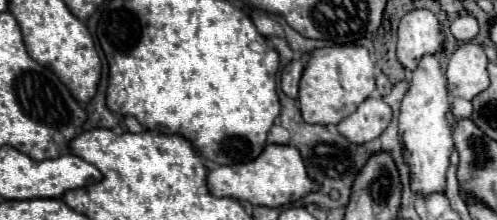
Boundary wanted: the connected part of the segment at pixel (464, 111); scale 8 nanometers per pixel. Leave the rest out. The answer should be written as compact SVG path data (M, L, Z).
M455 97L453 99L453 115L455 117L471 117L471 113L473 113L473 105L471 105L471 101L467 101L467 99L459 99L459 97Z

